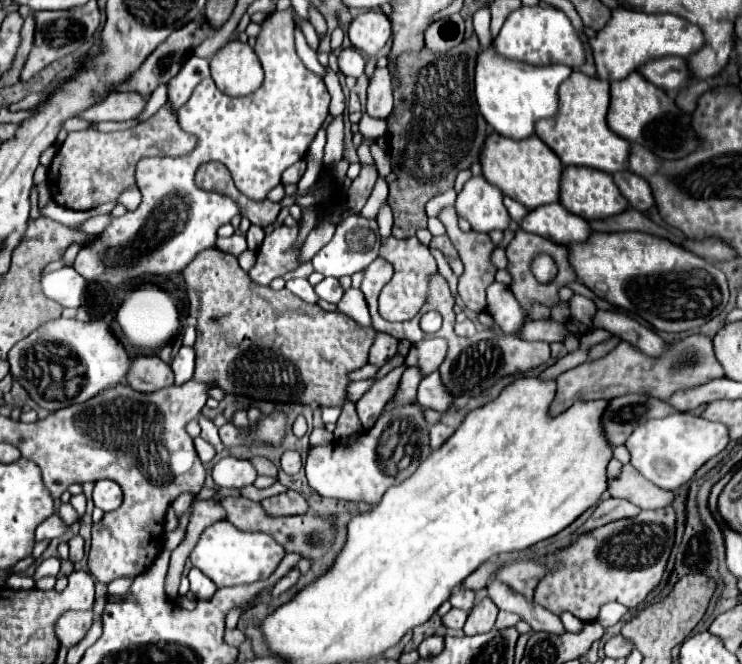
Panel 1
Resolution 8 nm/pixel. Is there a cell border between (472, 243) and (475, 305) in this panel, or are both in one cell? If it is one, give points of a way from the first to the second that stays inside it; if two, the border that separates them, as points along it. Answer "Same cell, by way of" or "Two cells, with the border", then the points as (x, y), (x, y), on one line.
Same cell, by way of (471, 273)

